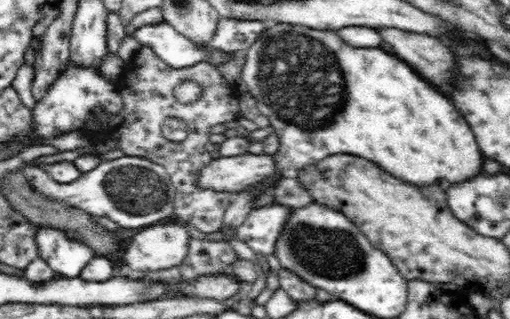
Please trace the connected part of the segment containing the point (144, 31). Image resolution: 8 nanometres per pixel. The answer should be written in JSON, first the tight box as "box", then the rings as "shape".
{"box":[133,21,235,69],"shape":[[[165,21],[143,25],[135,30],[133,35],[141,45],[151,47],[162,61],[174,69],[191,66],[193,63],[210,63],[217,66],[227,62],[229,58],[235,58],[234,52],[197,47]]]}

